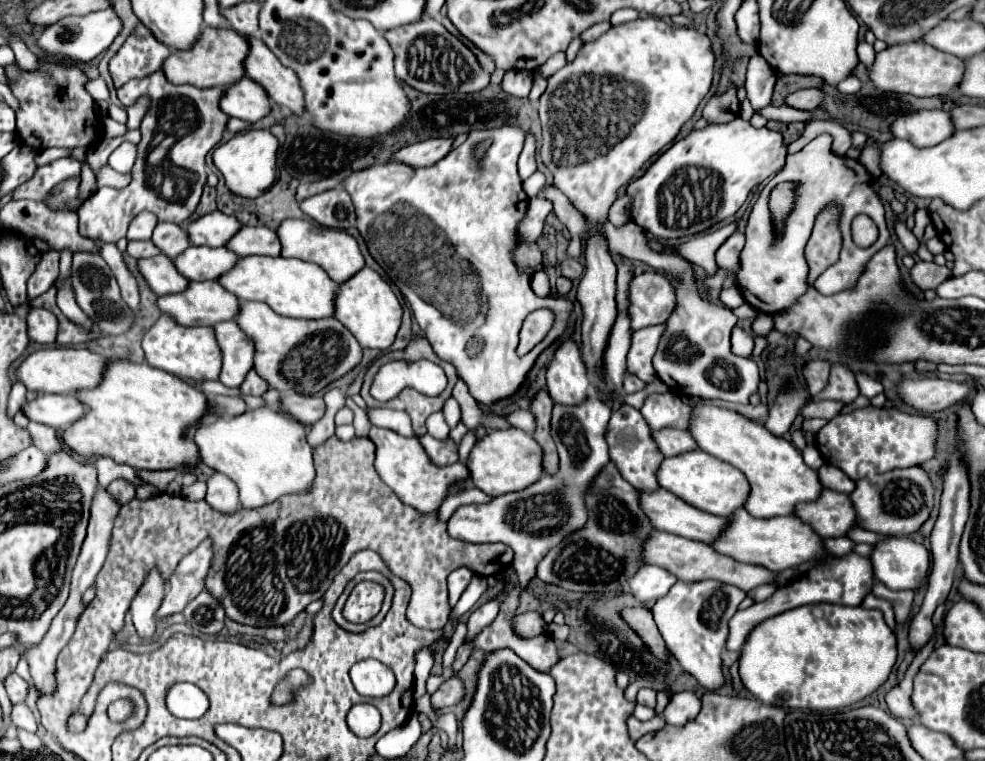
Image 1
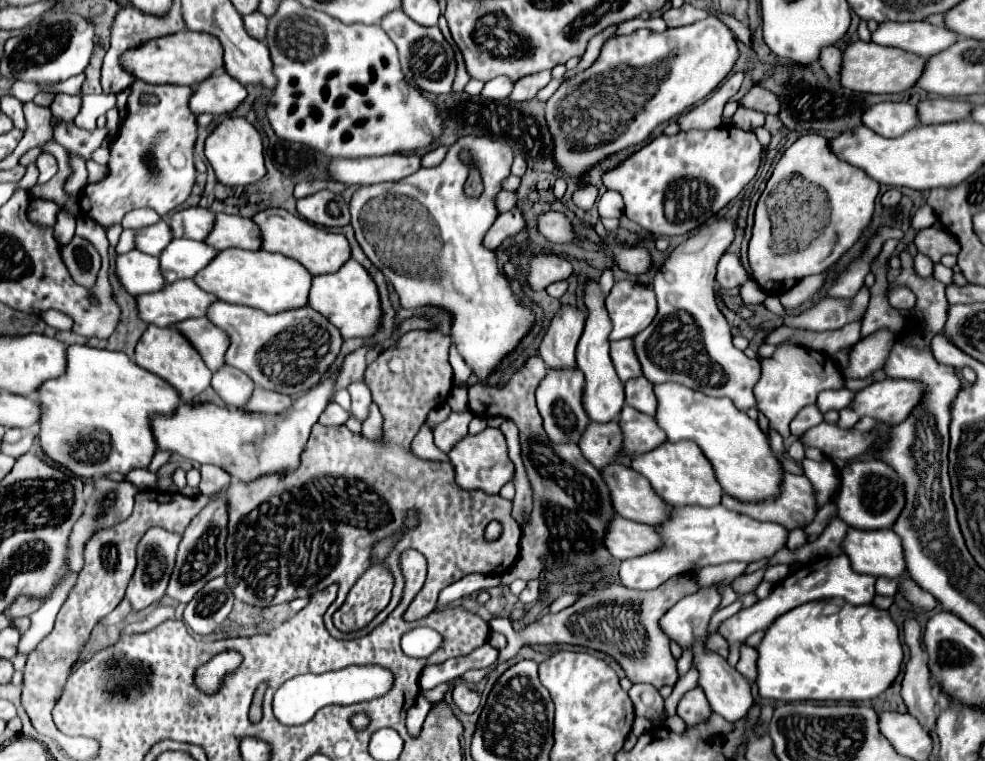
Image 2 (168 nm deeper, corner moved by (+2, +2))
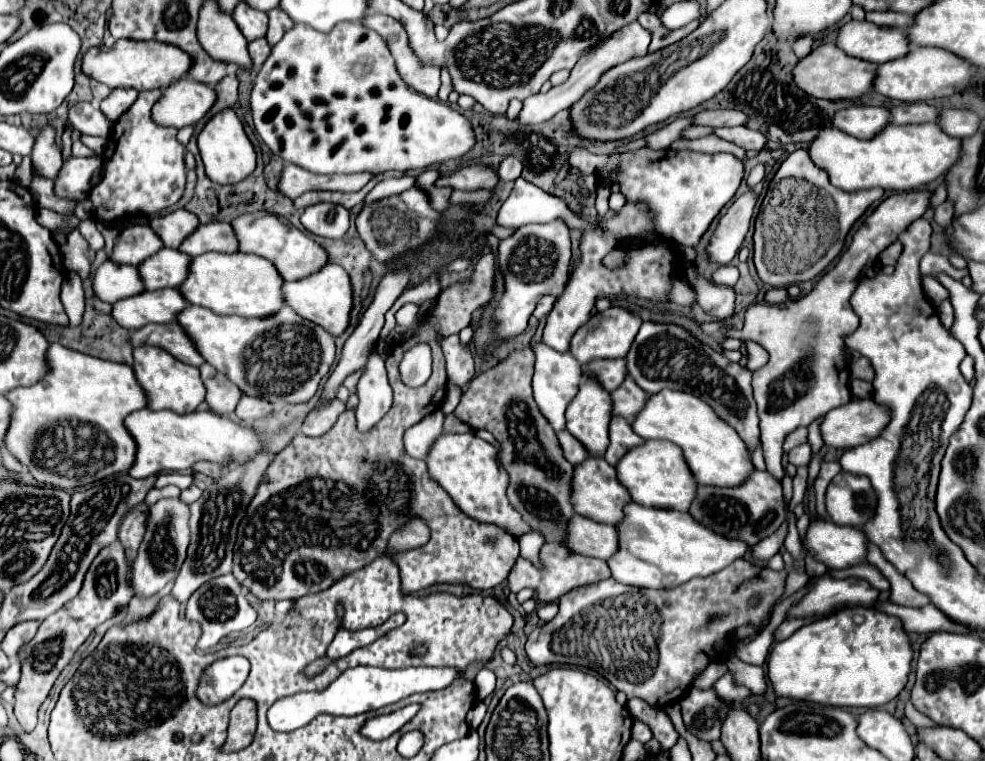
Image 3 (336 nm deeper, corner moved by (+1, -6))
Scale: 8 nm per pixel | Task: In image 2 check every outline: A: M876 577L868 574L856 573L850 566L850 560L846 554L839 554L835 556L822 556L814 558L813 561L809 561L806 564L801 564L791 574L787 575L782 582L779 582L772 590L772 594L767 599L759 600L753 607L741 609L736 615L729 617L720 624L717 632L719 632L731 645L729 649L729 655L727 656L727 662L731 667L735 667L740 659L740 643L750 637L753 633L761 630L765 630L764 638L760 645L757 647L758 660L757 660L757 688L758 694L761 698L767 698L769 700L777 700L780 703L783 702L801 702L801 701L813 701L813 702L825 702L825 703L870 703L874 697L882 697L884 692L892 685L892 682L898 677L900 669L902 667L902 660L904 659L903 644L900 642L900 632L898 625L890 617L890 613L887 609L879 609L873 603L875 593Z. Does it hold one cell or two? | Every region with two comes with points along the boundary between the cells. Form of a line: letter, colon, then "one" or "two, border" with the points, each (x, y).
A: two, border (871, 604), (855, 605), (839, 597), (811, 600), (784, 612), (766, 630)

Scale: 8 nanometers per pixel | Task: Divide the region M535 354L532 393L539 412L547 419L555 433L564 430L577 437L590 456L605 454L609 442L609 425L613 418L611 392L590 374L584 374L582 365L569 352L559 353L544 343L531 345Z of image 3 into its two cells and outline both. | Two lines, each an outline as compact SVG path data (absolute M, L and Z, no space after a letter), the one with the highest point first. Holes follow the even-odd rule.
M544 343L531 345L535 354L534 375L532 378L532 393L539 412L547 419L555 433L566 430L566 410L579 391L579 385L584 372L582 365L569 352L559 353L548 348Z
M583 374L579 391L566 410L566 431L577 437L587 448L590 456L605 454L609 442L609 425L613 418L613 398L611 392L590 374Z

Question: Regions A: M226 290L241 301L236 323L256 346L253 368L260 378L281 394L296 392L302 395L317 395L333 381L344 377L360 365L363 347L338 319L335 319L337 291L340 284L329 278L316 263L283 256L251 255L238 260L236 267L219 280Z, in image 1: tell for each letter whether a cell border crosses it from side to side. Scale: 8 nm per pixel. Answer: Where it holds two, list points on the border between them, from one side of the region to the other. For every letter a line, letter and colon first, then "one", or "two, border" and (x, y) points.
A: two, border (241, 302), (247, 300), (265, 302), (273, 310), (285, 316), (309, 319), (334, 318)

